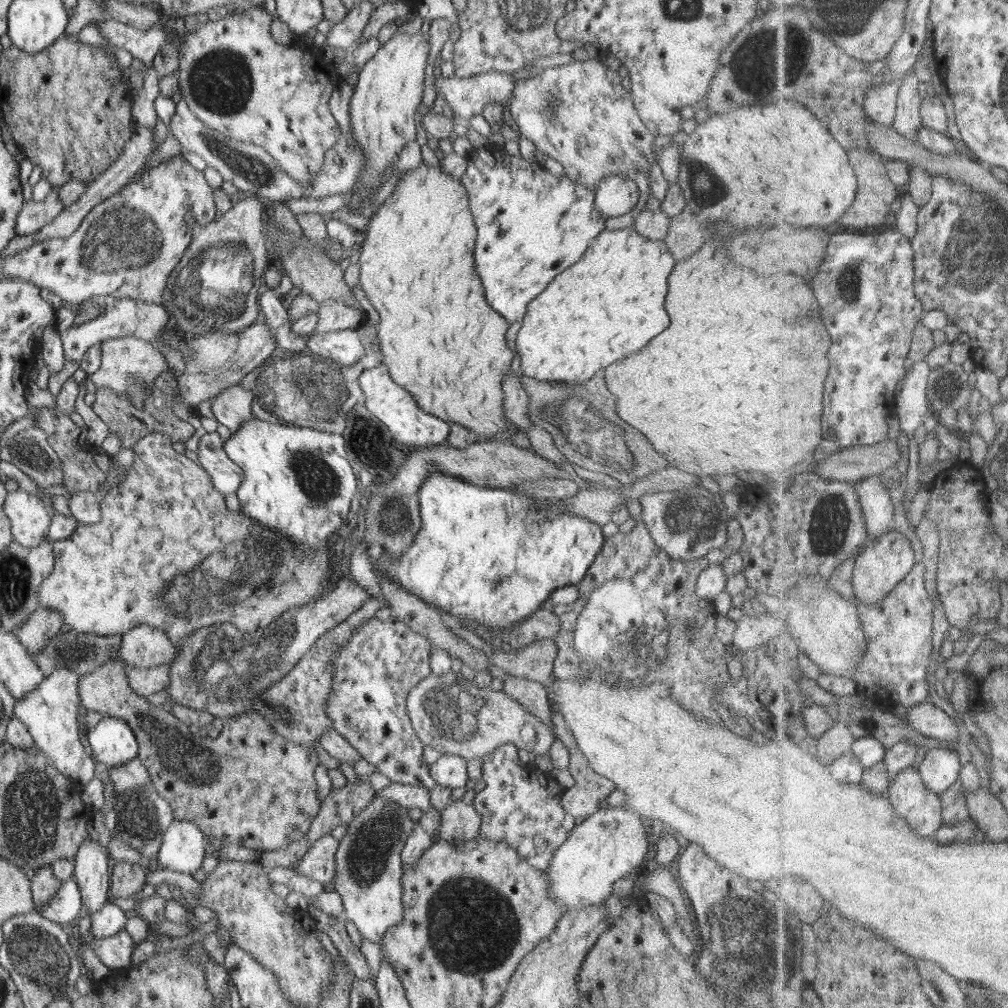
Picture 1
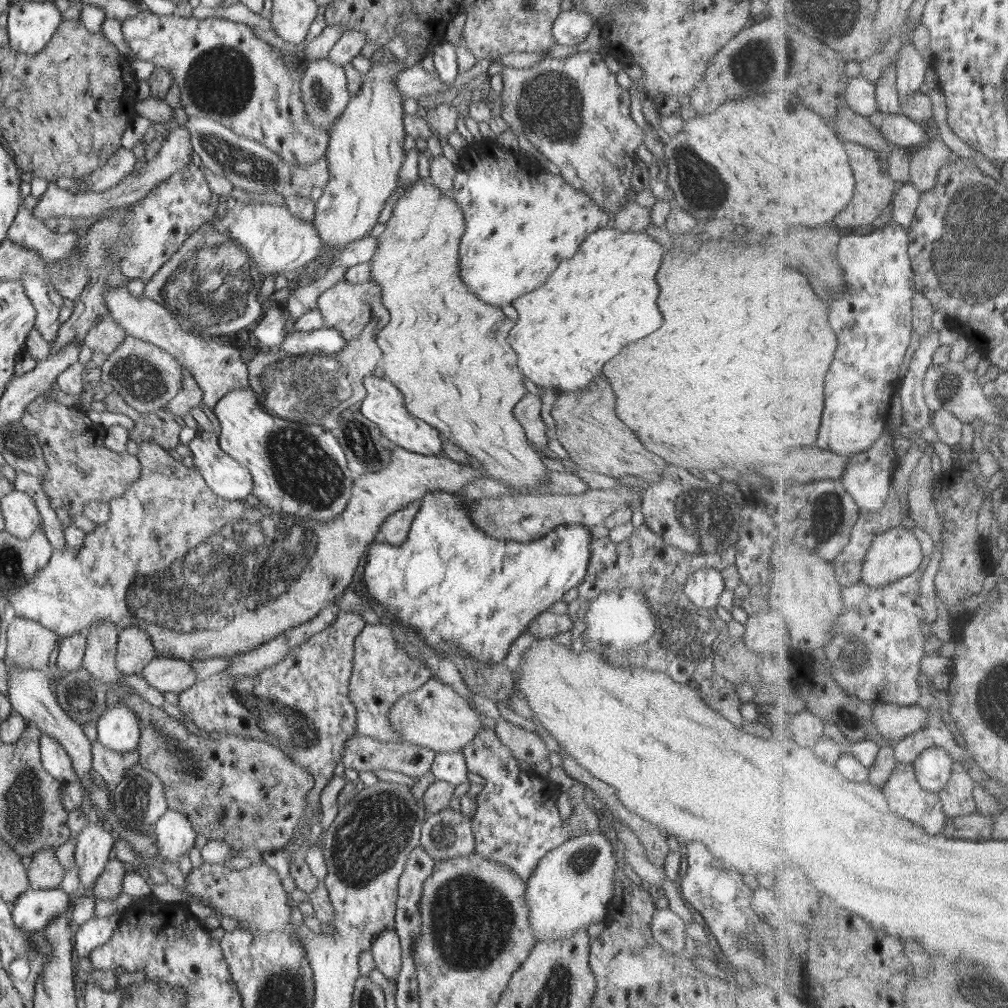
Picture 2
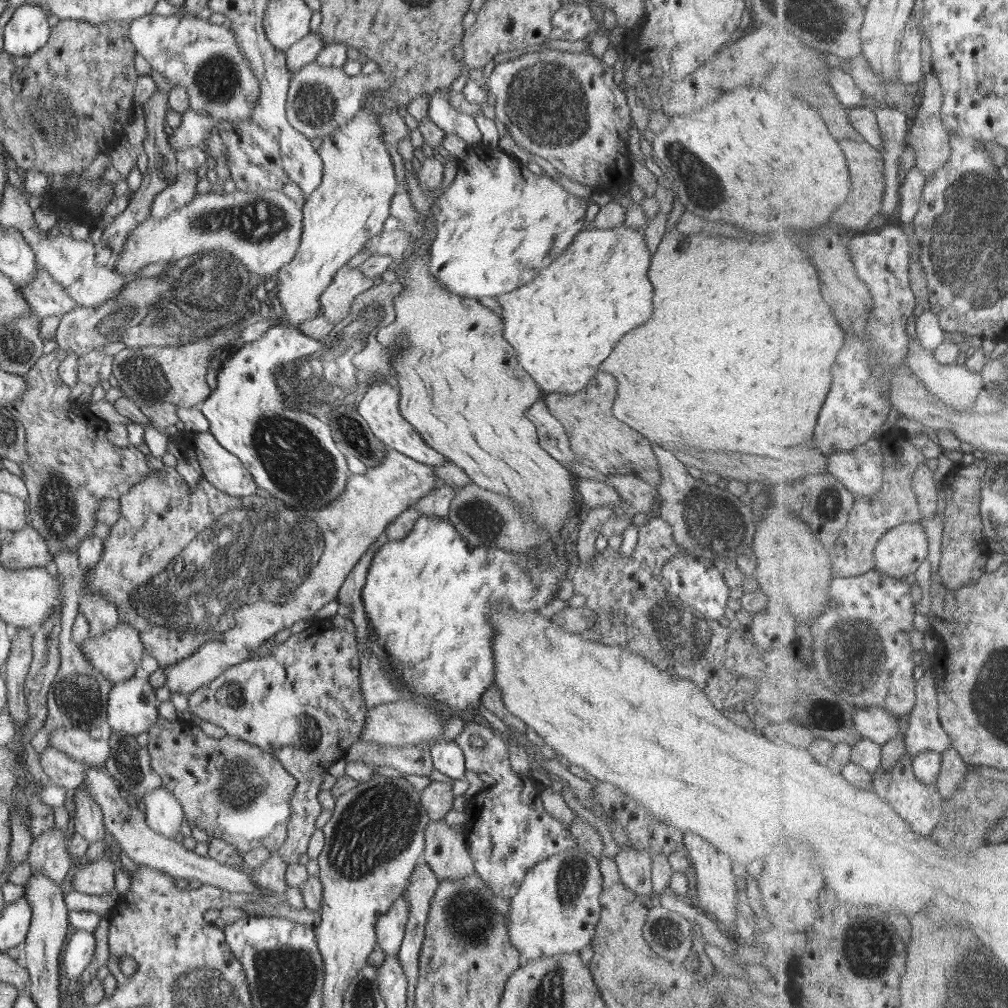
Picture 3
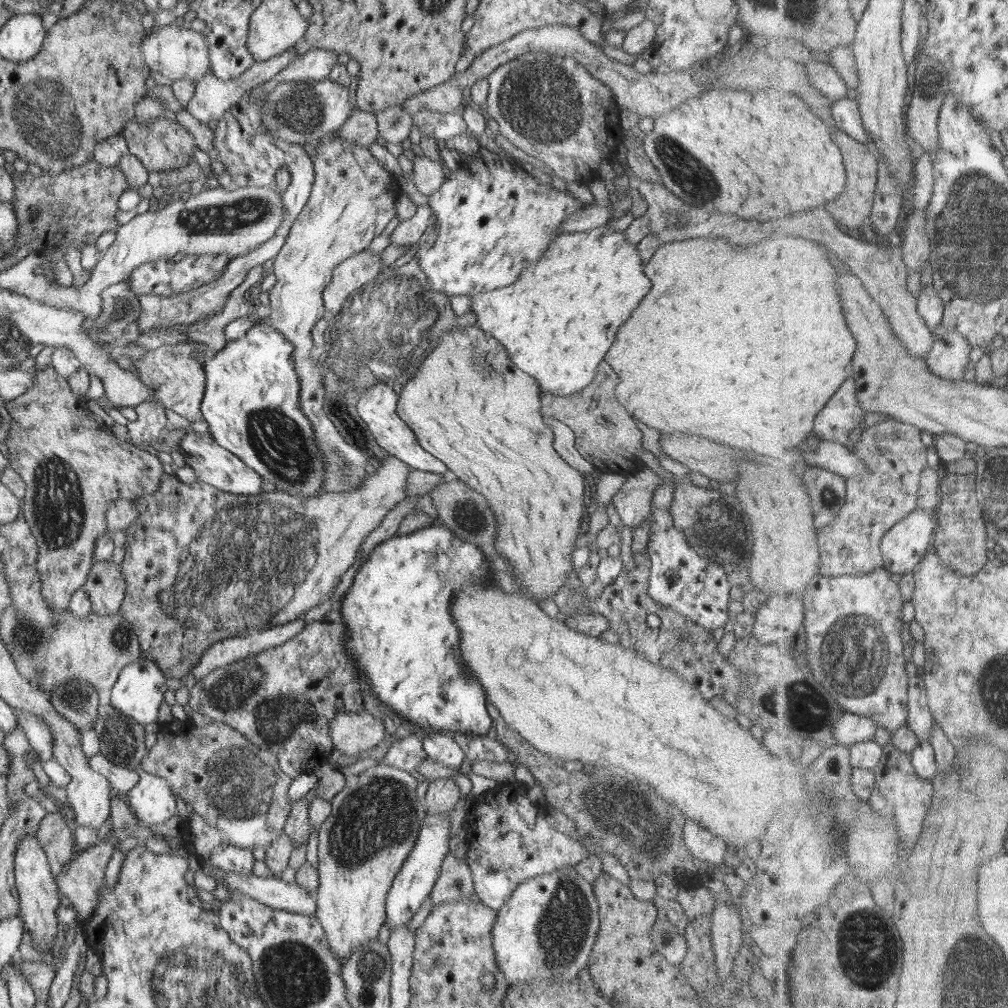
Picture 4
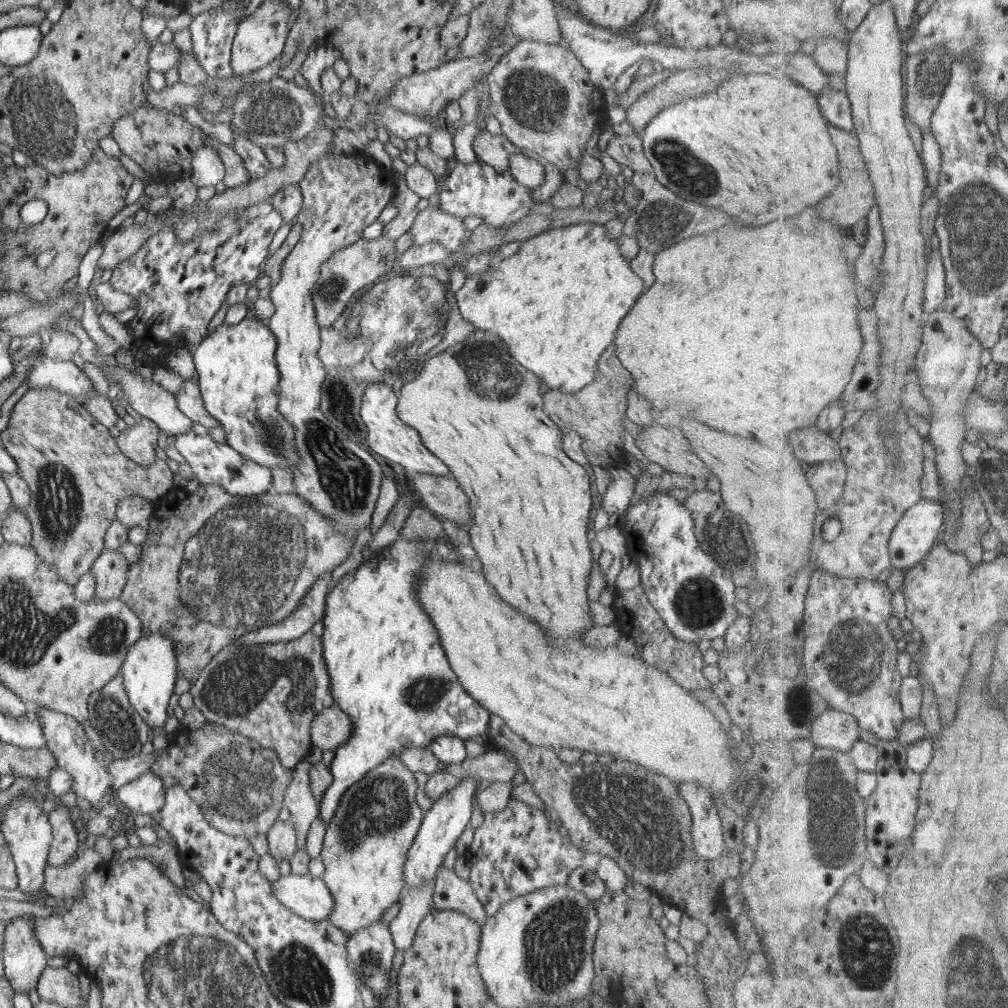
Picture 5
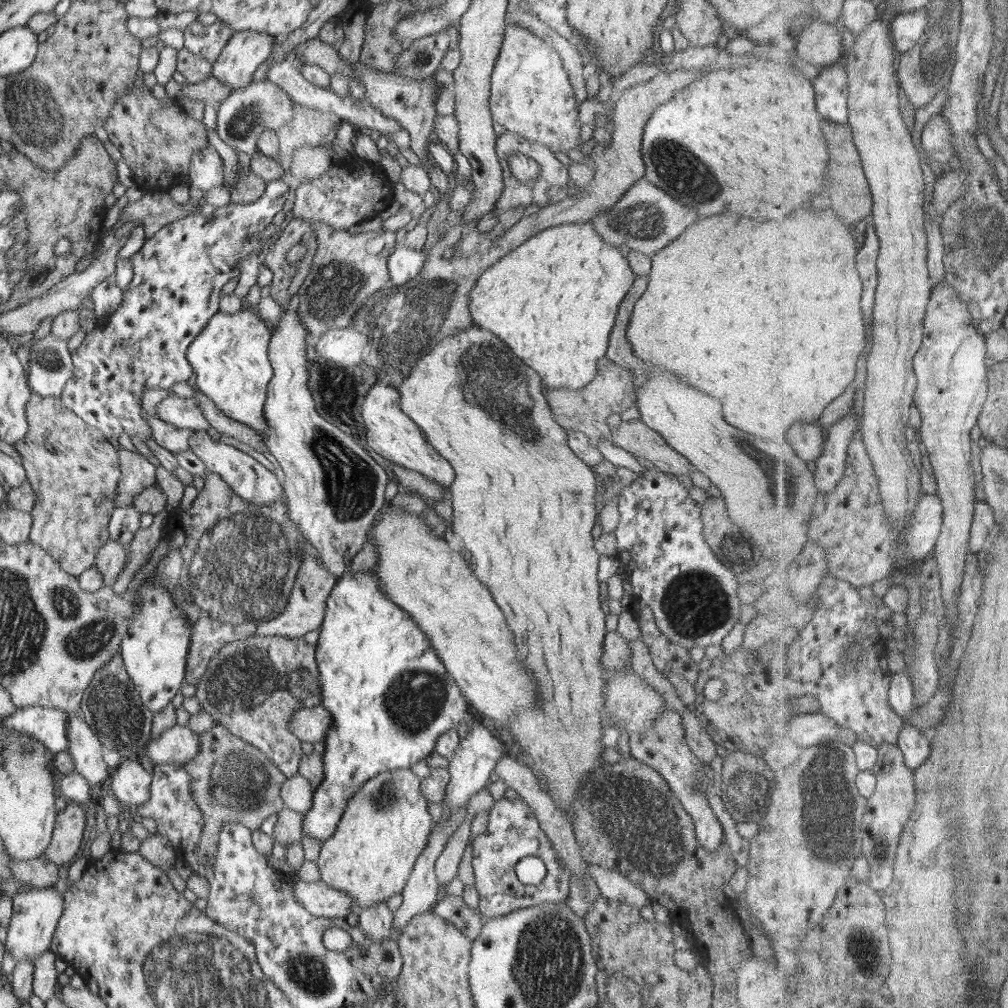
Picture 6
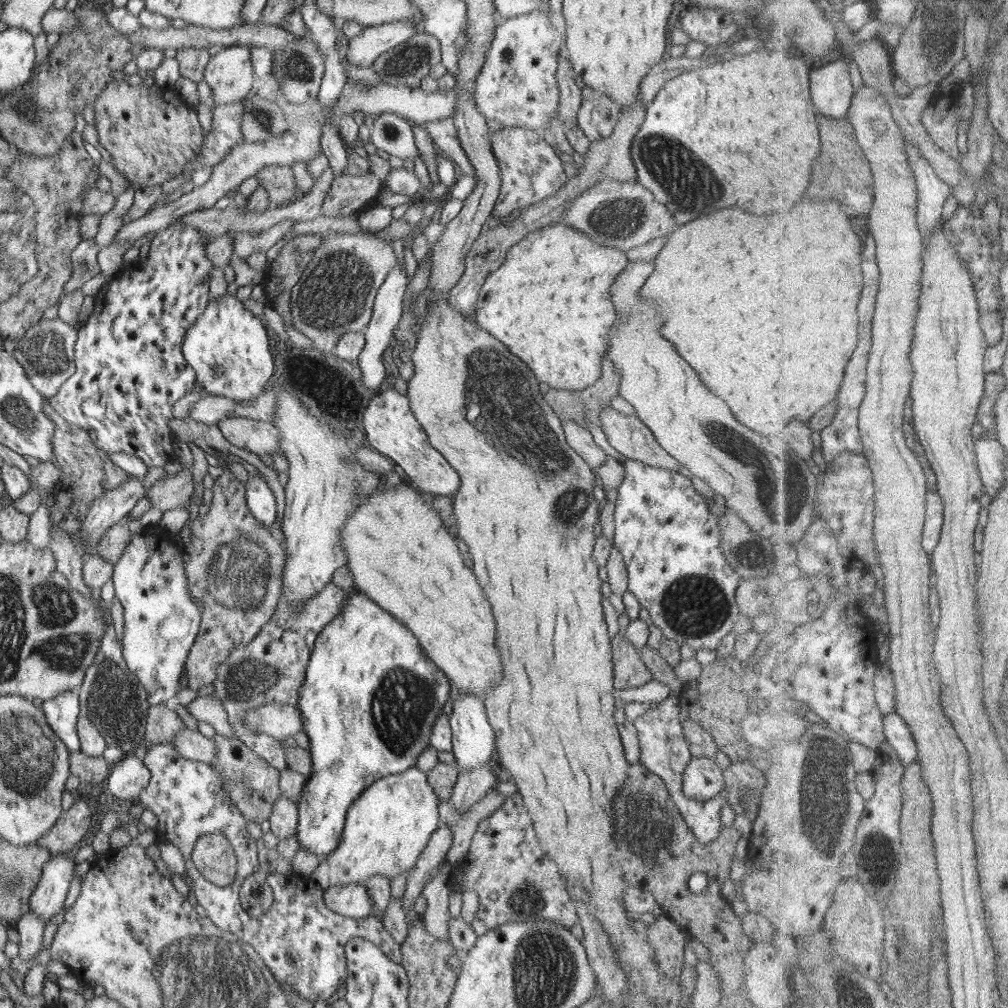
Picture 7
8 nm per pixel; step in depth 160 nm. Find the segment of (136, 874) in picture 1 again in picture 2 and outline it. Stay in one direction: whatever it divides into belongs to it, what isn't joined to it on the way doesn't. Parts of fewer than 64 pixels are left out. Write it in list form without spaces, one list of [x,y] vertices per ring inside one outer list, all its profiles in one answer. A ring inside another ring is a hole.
[[[111,857],[104,867],[102,874],[95,880],[92,892],[96,899],[114,900],[122,890],[122,881],[131,867],[125,862],[119,861],[115,857]]]

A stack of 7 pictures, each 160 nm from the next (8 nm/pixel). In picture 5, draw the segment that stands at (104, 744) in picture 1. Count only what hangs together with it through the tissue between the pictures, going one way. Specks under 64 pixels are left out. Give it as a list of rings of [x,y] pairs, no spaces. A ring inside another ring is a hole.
[[[160,634],[143,635],[129,648],[119,674],[123,678],[123,687],[138,714],[146,721],[149,727],[156,730],[163,729],[170,696],[174,692],[174,684],[178,679],[177,662],[171,639]]]

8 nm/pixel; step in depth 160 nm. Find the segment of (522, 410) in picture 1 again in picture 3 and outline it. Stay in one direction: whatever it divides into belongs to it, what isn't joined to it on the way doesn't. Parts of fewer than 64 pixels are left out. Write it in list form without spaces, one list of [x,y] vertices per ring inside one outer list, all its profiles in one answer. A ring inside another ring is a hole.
[[[543,400],[536,401],[525,410],[525,416],[535,424],[538,444],[552,458],[561,462],[568,469],[572,468],[572,462],[578,462],[575,452],[572,452],[568,435],[563,424],[553,414]]]

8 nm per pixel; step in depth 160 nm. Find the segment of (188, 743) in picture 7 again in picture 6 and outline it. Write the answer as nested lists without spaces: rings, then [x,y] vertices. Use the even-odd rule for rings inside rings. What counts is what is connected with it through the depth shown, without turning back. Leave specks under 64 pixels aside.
[[[188,725],[167,728],[158,738],[151,739],[146,751],[154,765],[190,762],[199,749],[198,735]]]

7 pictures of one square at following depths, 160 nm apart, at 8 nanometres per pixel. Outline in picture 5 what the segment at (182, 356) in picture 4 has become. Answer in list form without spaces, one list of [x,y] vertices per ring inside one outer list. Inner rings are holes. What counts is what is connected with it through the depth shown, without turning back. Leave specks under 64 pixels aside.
[[[196,377],[184,379],[184,387],[175,397],[178,408],[188,418],[191,418],[194,423],[202,424],[202,426],[205,426],[207,429],[221,426],[205,409]]]

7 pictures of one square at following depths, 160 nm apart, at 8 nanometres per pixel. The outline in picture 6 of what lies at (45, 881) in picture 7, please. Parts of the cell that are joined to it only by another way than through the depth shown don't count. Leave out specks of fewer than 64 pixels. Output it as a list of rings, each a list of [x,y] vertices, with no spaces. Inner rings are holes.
[[[55,886],[48,888],[32,888],[28,893],[16,892],[13,896],[13,913],[7,928],[5,950],[16,963],[29,959],[35,961],[49,950],[65,901],[56,891]]]

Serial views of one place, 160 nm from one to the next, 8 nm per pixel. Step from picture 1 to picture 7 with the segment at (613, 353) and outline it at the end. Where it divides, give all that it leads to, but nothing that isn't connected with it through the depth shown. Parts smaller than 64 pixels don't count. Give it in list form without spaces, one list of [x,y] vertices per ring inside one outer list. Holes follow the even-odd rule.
[[[566,223],[542,227],[519,240],[509,249],[503,263],[485,277],[472,317],[481,329],[506,344],[512,354],[532,368],[536,378],[542,382],[542,388],[571,391],[588,388],[601,375],[602,361],[609,343],[608,332],[616,322],[616,312],[608,290],[628,263],[622,249],[601,245]]]

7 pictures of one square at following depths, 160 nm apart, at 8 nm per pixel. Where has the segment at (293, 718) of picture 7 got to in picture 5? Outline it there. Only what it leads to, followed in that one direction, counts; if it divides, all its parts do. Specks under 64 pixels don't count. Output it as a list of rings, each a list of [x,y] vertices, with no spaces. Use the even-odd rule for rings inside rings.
[[[338,706],[322,709],[311,724],[310,736],[314,746],[323,750],[335,750],[348,742],[353,732],[351,718]]]

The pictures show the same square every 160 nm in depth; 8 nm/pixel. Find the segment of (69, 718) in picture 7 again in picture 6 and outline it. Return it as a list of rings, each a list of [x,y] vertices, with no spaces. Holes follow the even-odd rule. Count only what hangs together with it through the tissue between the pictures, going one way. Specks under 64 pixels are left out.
[[[26,706],[1,719],[3,728],[32,737],[50,752],[60,754],[67,750],[67,720],[70,712],[59,708]]]

